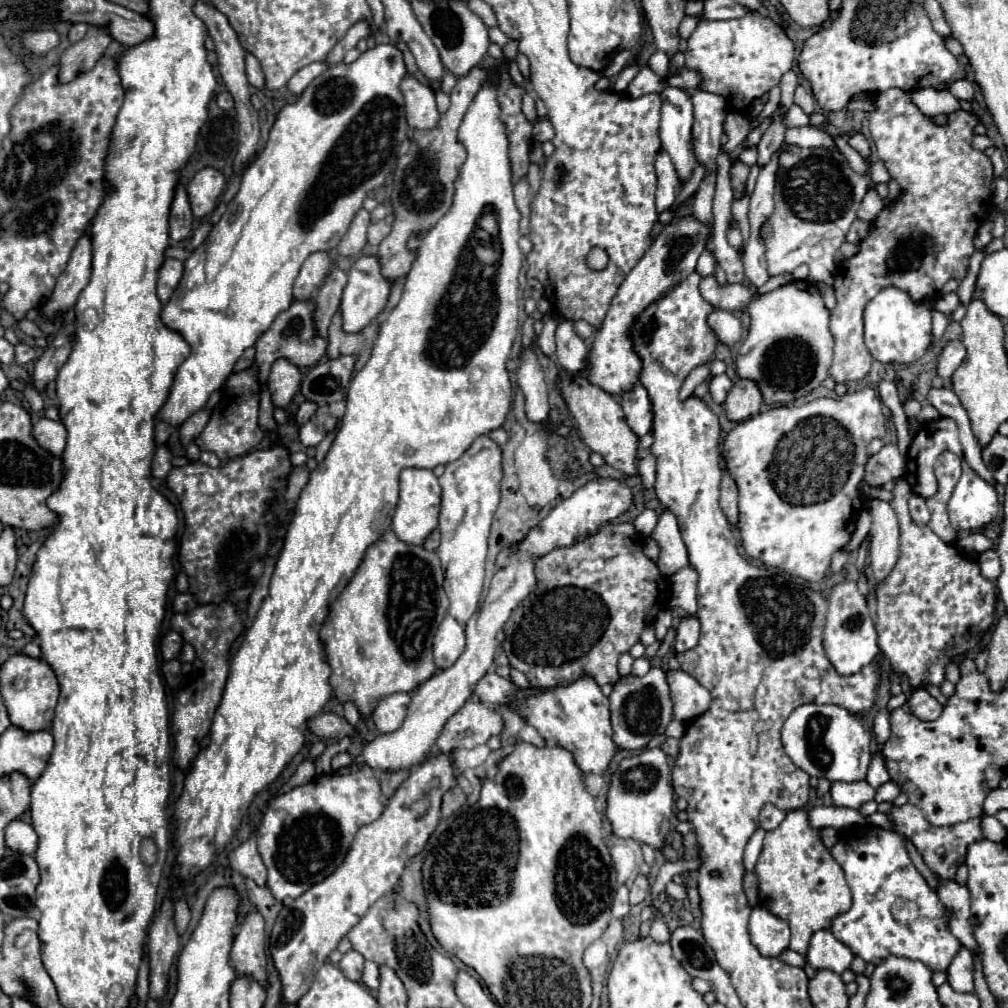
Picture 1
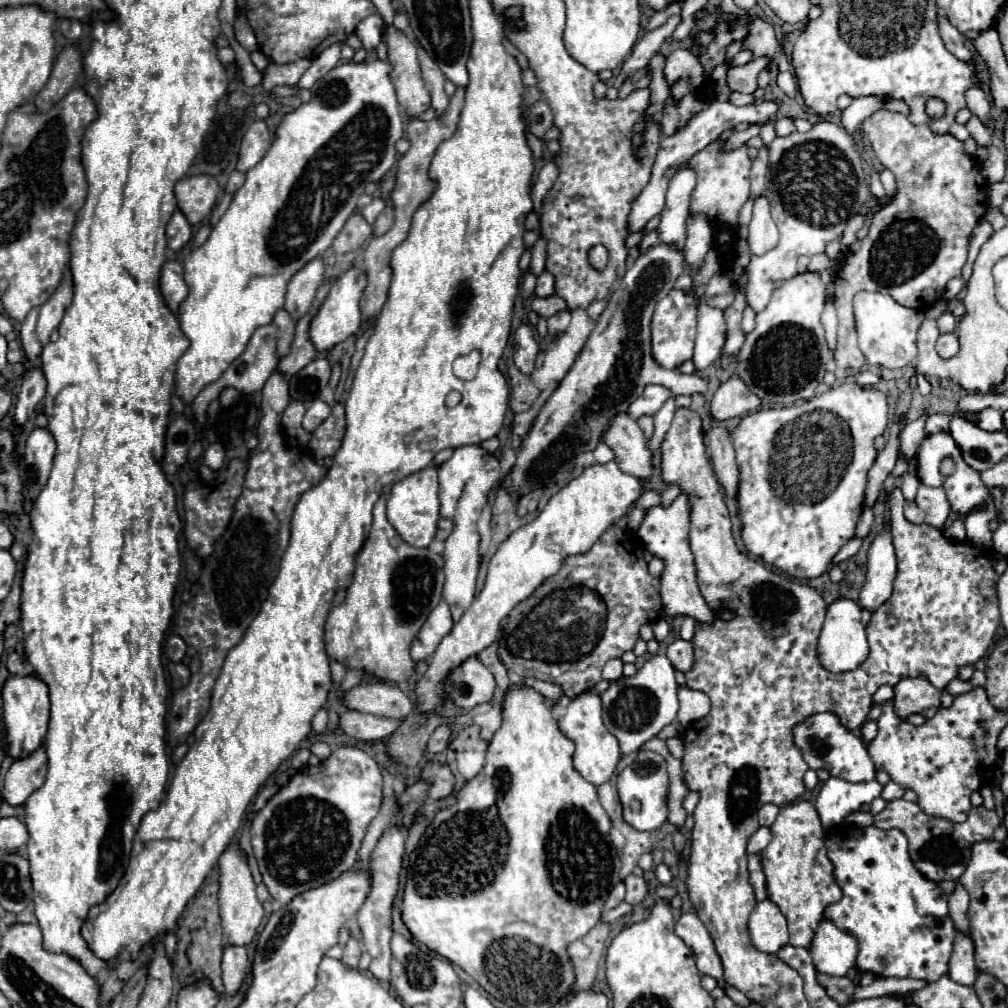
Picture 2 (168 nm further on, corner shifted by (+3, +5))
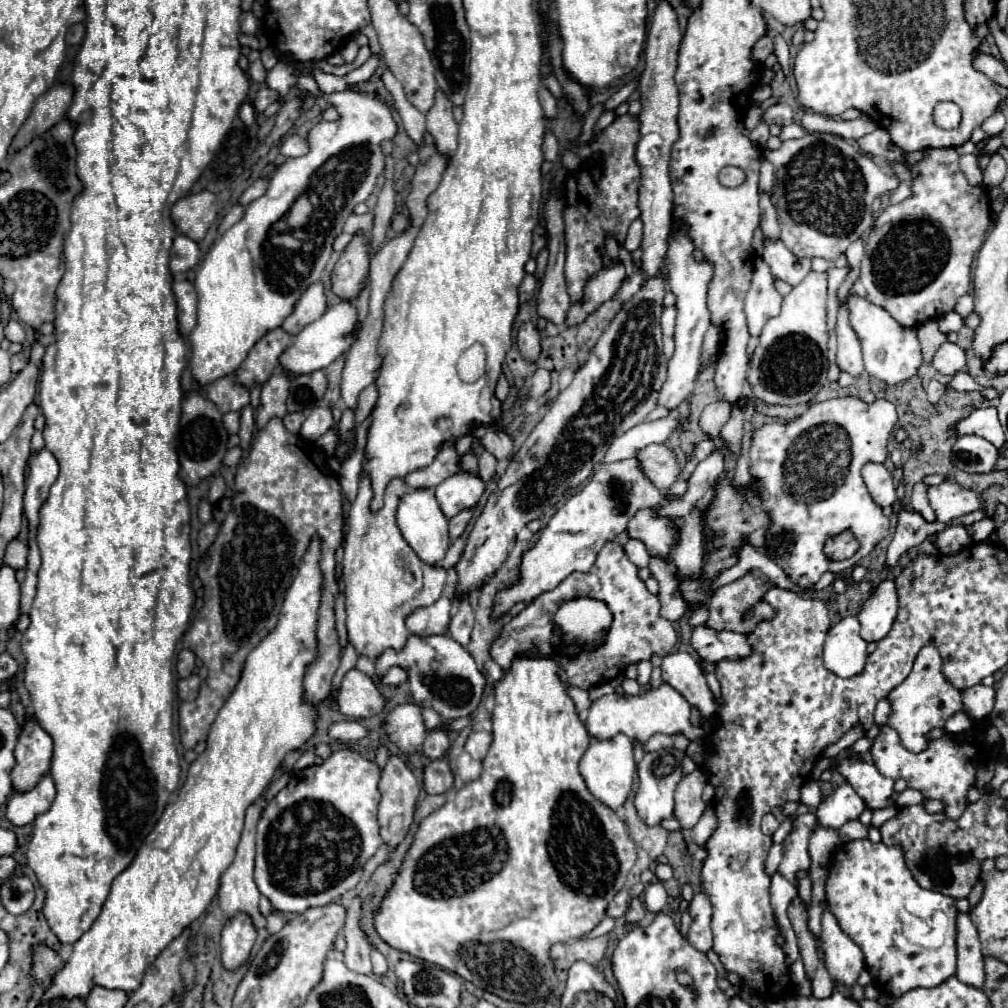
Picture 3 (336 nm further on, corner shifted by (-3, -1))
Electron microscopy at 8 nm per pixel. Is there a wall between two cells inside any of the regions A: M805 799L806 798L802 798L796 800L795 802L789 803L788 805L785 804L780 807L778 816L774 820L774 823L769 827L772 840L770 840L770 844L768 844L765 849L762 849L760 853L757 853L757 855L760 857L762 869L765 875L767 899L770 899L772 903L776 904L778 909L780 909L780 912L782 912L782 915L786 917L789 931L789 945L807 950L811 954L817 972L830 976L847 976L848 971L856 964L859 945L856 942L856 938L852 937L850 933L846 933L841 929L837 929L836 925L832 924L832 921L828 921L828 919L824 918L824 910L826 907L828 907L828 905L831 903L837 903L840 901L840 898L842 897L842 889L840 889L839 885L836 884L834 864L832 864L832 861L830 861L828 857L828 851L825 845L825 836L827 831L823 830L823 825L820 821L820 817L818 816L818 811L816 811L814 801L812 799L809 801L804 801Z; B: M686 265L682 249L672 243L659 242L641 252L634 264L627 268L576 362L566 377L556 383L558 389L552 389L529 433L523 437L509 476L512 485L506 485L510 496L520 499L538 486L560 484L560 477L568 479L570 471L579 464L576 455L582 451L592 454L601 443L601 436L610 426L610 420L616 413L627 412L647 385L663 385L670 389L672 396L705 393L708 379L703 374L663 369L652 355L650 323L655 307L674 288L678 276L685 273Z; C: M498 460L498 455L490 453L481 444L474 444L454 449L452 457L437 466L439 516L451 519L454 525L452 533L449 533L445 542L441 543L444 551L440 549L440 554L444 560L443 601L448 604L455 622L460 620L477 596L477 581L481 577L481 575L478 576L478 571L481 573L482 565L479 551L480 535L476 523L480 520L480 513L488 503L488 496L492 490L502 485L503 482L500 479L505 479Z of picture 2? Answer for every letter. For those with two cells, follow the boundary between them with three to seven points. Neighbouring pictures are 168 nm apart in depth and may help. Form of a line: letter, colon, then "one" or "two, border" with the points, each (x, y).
A: two, border (824, 918), (816, 926), (808, 949)
B: one
C: one

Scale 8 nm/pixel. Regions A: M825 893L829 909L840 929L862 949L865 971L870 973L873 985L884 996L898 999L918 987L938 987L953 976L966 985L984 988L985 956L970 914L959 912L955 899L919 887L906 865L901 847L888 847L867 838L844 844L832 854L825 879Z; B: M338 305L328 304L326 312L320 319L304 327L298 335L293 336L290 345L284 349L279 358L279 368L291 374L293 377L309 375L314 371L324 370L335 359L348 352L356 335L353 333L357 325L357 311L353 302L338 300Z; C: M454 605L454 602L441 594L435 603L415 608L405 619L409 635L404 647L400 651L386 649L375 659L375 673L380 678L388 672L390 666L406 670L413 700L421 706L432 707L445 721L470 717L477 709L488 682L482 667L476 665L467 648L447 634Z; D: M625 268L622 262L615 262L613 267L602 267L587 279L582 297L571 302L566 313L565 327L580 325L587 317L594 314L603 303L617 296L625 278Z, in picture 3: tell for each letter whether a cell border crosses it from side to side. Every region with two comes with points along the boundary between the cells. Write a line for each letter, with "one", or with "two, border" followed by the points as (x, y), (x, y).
A: two, border (958, 911), (955, 916), (955, 975)
B: one
C: two, border (409, 632), (419, 635), (446, 634)
D: one

